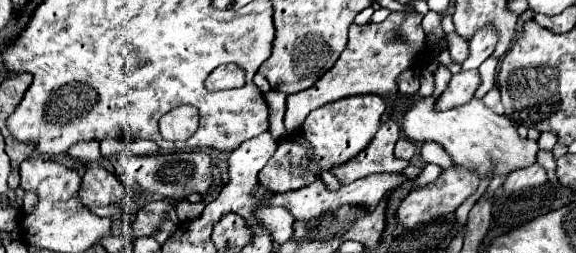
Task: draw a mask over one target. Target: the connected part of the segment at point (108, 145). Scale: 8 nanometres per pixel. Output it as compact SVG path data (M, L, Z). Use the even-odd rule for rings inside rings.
M103 139L103 141L99 141L99 149L101 149L101 155L107 157L107 155L111 155L111 153L121 153L121 151L125 151L127 145L125 145L125 141L121 141L121 139Z

